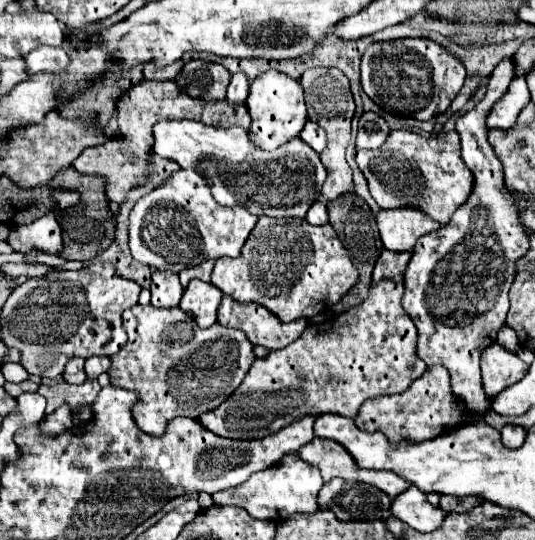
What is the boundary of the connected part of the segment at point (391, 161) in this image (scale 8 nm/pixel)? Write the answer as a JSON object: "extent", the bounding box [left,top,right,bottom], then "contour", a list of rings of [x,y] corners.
{"extent":[354,129,472,225],"contour":[[[404,129],[390,131],[386,143],[378,151],[356,149],[354,161],[368,181],[370,195],[382,209],[414,207],[442,225],[450,221],[472,191],[472,173],[460,157],[460,135],[456,131],[432,137],[422,137]]]}

